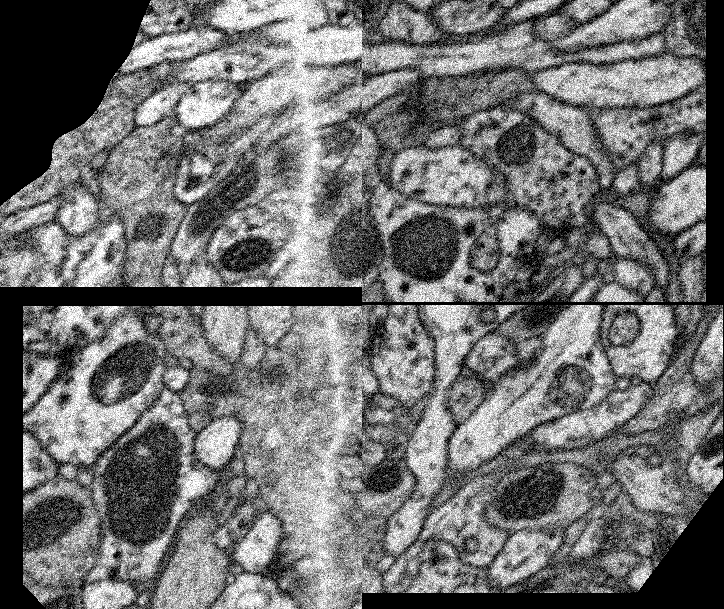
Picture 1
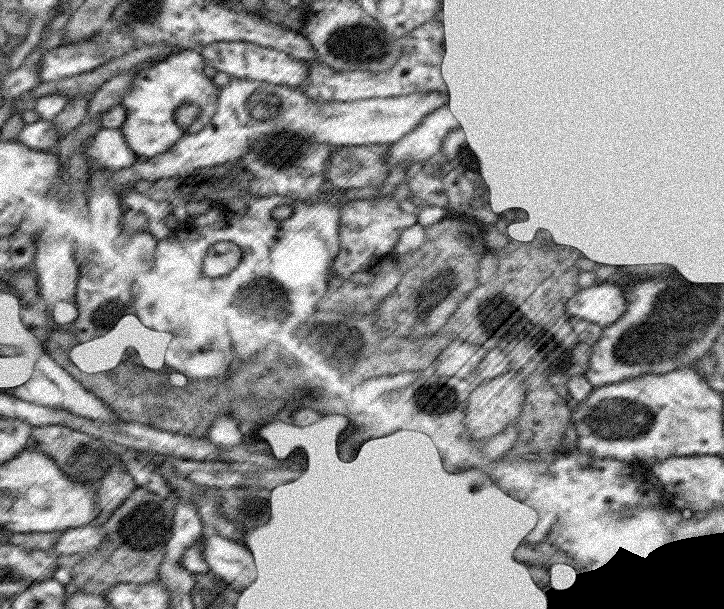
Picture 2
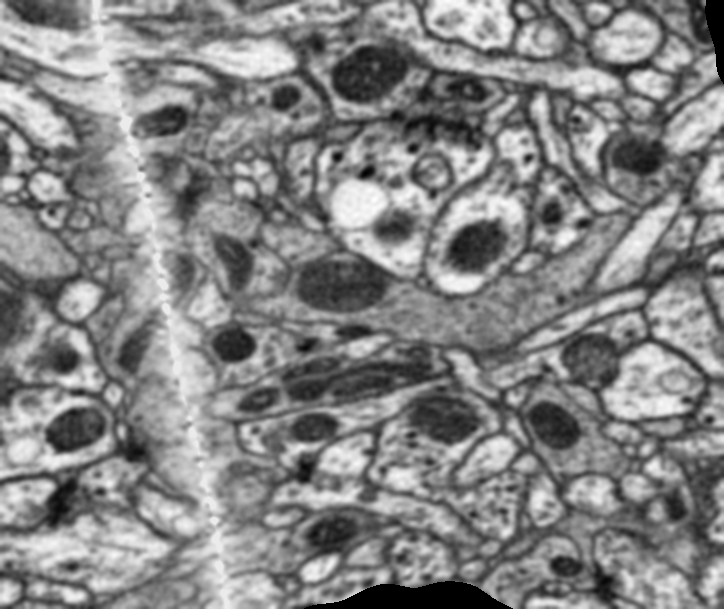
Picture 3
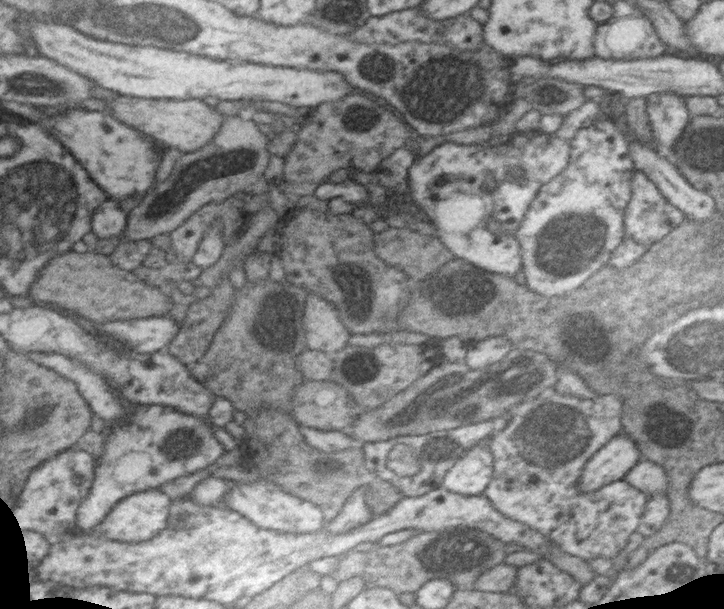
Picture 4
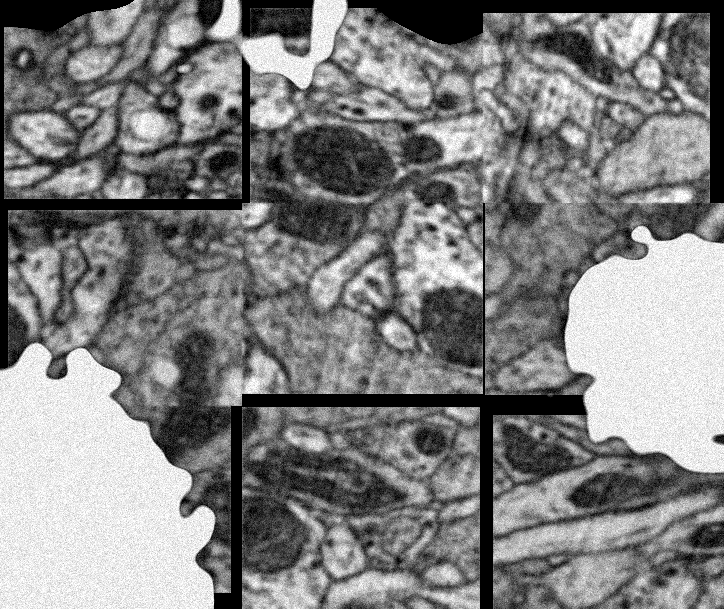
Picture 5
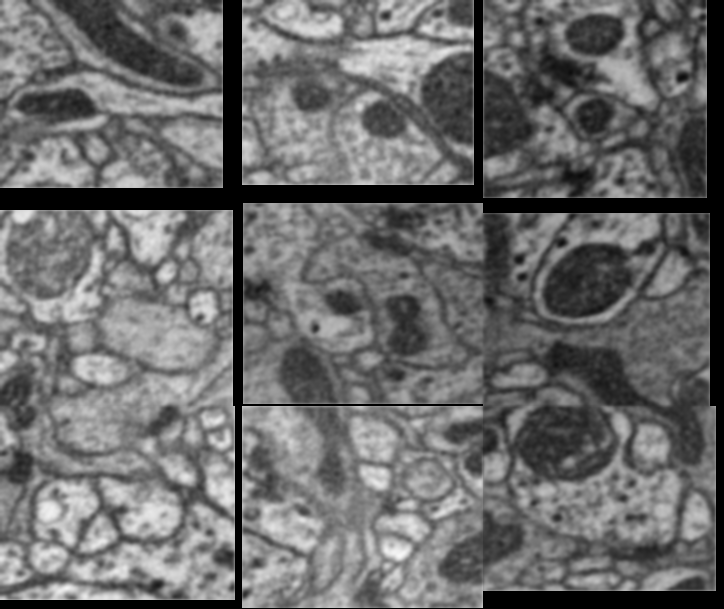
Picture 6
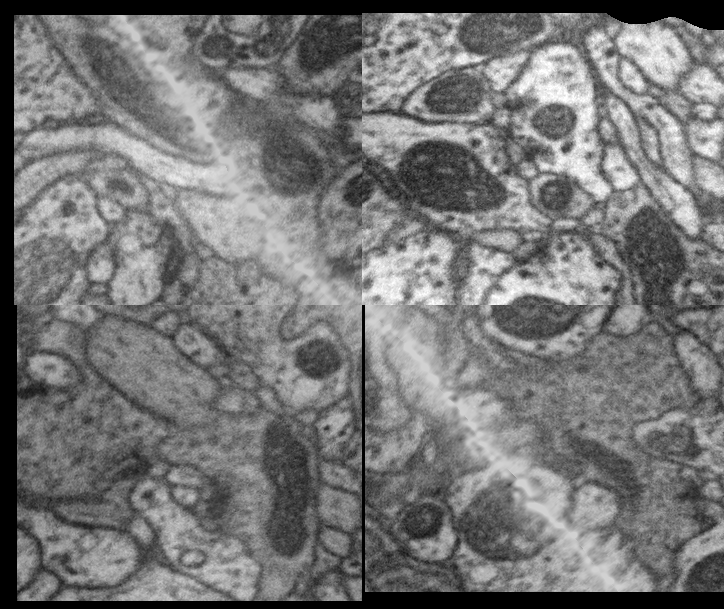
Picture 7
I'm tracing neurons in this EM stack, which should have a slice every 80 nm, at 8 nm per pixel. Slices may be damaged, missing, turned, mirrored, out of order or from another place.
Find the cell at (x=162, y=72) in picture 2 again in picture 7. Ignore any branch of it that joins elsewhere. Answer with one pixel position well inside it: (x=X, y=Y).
(x=553, y=108)

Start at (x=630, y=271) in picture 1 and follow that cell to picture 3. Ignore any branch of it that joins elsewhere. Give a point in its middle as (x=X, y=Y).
(x=543, y=39)

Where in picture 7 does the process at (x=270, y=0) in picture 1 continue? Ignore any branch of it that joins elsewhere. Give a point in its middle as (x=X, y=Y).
(x=595, y=507)

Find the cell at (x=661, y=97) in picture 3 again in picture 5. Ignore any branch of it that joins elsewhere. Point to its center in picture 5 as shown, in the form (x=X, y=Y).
(x=22, y=178)

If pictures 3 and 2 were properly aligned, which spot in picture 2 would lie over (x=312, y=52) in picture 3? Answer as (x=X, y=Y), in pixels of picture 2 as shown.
(x=331, y=123)

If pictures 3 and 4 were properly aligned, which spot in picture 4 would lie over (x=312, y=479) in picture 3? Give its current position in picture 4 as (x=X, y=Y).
(x=433, y=501)

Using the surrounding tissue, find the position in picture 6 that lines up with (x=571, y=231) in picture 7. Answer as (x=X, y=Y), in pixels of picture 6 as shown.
(x=621, y=151)

